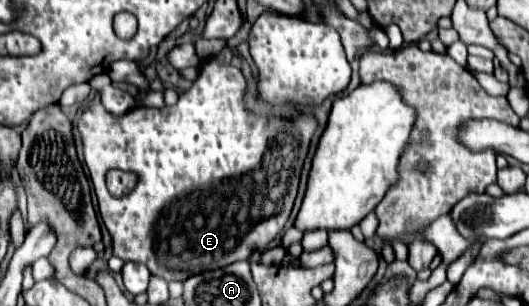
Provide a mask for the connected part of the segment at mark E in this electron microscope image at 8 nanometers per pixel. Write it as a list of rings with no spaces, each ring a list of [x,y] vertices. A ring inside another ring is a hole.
[[[211,56],[203,60],[201,74],[193,86],[179,96],[175,106],[135,106],[121,118],[113,118],[97,108],[97,104],[83,110],[77,130],[83,142],[83,158],[95,186],[99,212],[113,240],[113,256],[123,262],[141,262],[149,266],[151,274],[163,276],[167,282],[183,282],[203,270],[249,260],[251,250],[265,248],[277,238],[293,210],[303,162],[317,130],[317,118],[313,114],[293,118],[253,114],[245,106],[245,88],[247,80],[239,68]],[[305,120],[307,130],[303,126]],[[113,168],[137,176],[137,186],[121,198],[113,196],[105,184],[105,176]],[[209,208],[233,210],[209,212]]]

